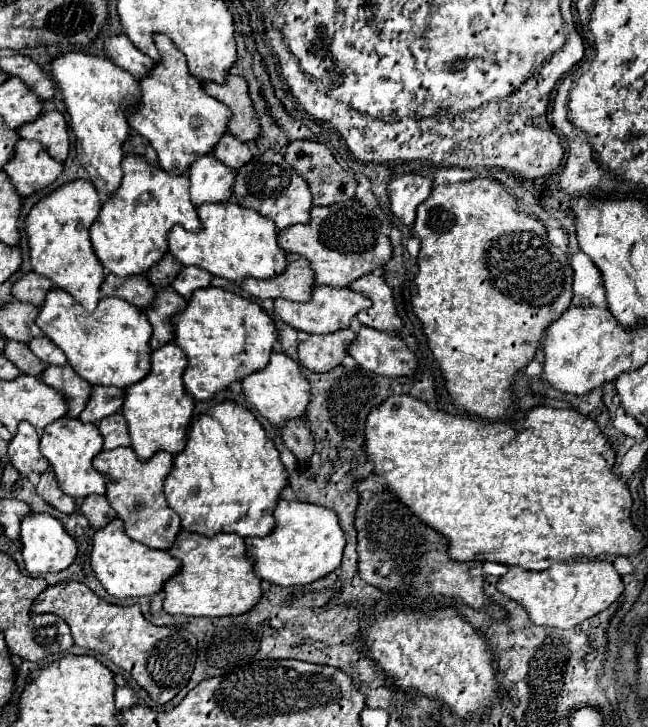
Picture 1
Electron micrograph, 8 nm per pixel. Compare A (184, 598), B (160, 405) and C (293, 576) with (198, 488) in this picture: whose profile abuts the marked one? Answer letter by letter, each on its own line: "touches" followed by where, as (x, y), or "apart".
A: touches (214, 534)
B: touches (185, 438)
C: touches (273, 524)

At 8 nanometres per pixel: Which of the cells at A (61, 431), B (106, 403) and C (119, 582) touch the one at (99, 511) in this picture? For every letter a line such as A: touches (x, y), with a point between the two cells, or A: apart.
A: touches (89, 495)
B: apart
C: touches (106, 524)

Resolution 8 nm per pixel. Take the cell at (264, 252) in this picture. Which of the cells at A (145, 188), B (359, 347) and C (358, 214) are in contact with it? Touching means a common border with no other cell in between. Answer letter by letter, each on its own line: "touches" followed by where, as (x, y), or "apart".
A: touches (184, 227)
B: apart
C: touches (277, 242)

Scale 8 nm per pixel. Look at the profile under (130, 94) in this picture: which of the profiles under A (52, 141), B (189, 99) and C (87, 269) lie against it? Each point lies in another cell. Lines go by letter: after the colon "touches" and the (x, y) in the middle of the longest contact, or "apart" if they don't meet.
A: touches (68, 129)
B: touches (132, 104)
C: touches (96, 189)

